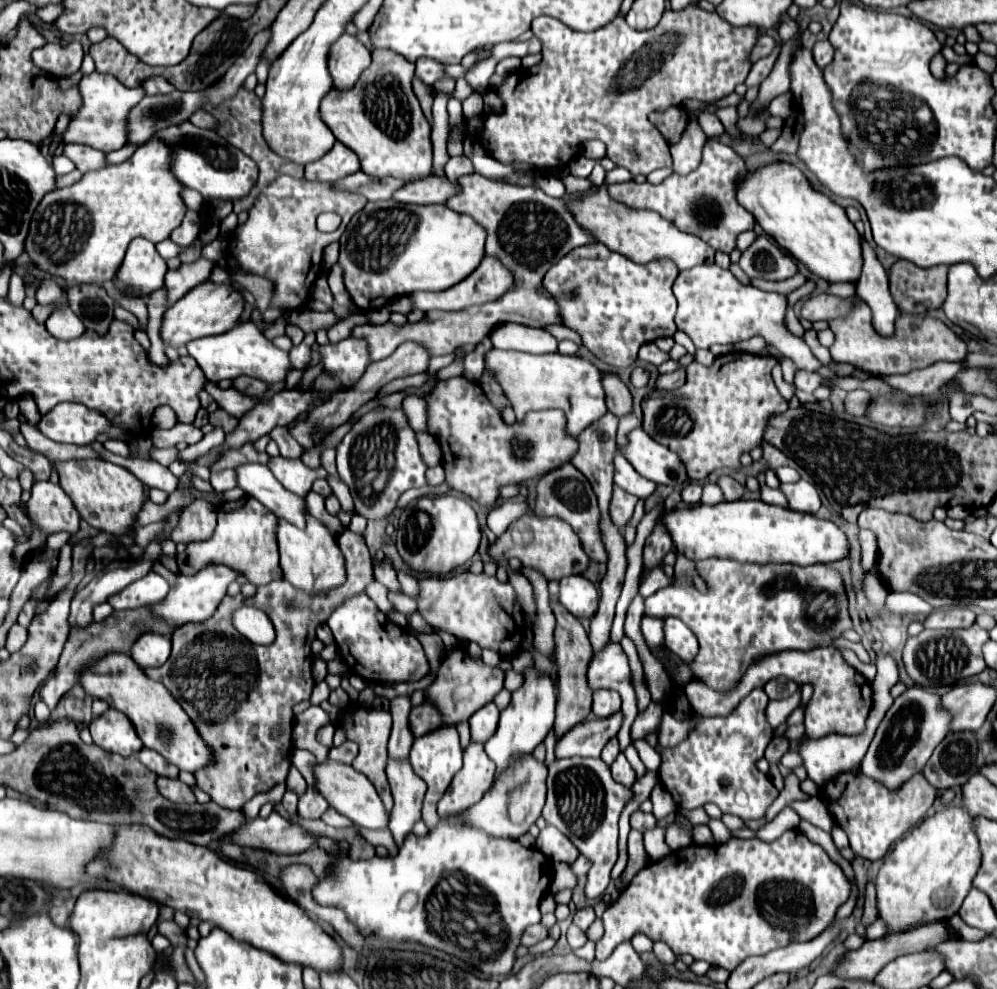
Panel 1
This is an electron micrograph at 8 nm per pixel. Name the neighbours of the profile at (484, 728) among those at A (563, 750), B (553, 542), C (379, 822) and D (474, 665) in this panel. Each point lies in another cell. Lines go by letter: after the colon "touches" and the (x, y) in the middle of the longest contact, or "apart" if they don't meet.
A: apart
B: apart
C: apart
D: touches (480, 708)

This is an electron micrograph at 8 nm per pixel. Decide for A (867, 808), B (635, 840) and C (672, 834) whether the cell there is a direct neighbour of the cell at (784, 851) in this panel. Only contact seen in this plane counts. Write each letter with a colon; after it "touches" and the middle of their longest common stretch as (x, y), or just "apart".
A: apart
B: touches (636, 874)
C: touches (681, 847)

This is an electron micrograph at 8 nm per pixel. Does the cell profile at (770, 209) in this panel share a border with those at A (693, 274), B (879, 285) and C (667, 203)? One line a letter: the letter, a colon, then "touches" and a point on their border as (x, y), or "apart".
A: apart
B: touches (862, 262)
C: touches (739, 202)

